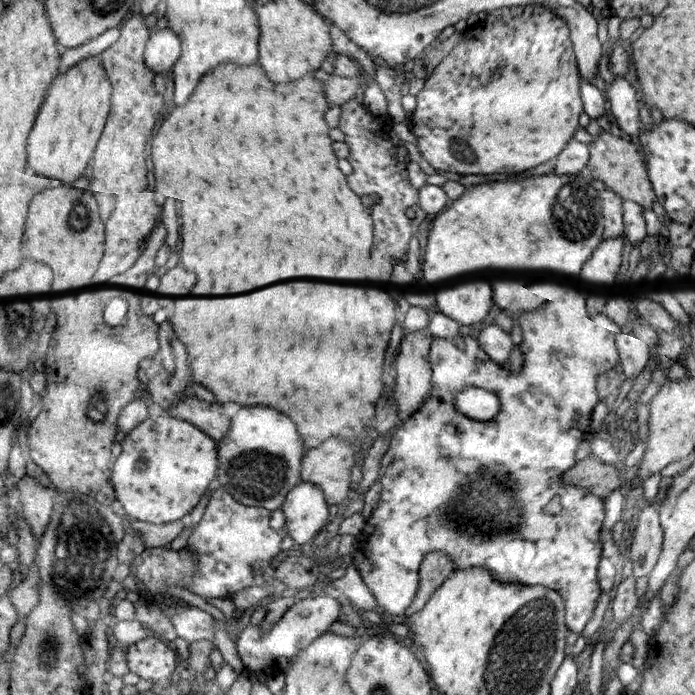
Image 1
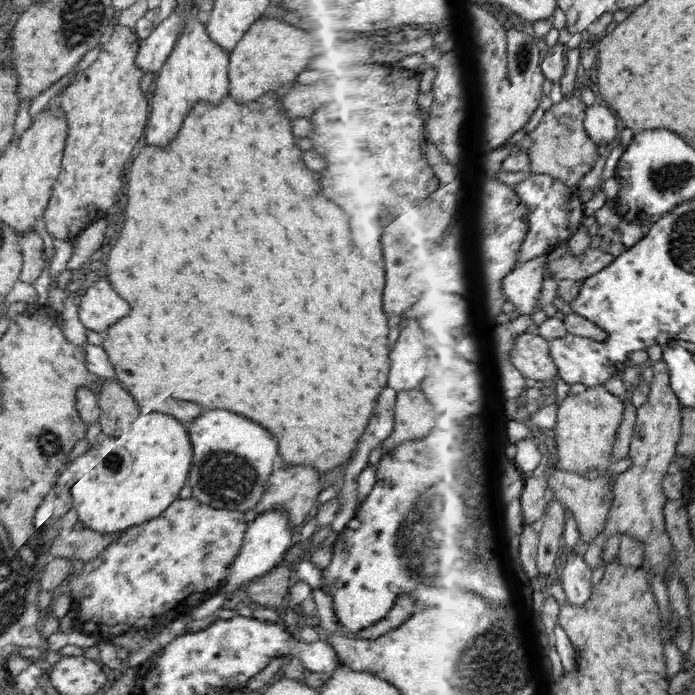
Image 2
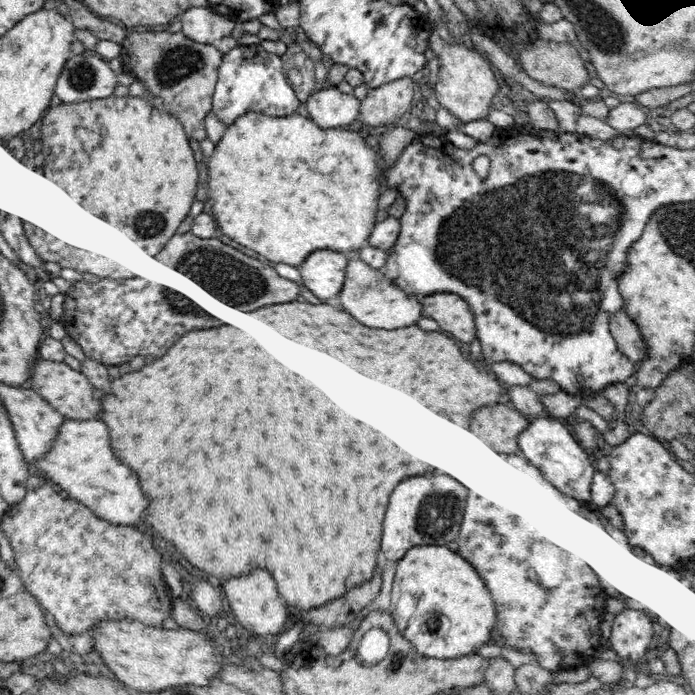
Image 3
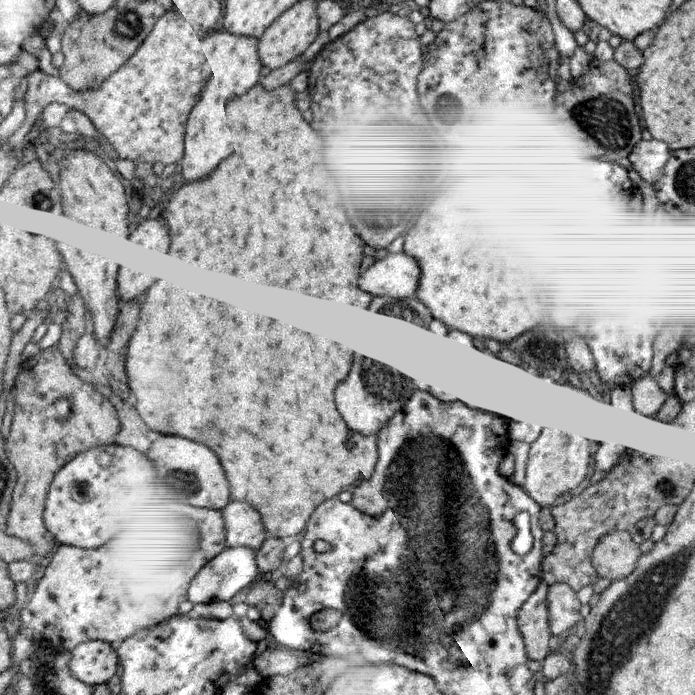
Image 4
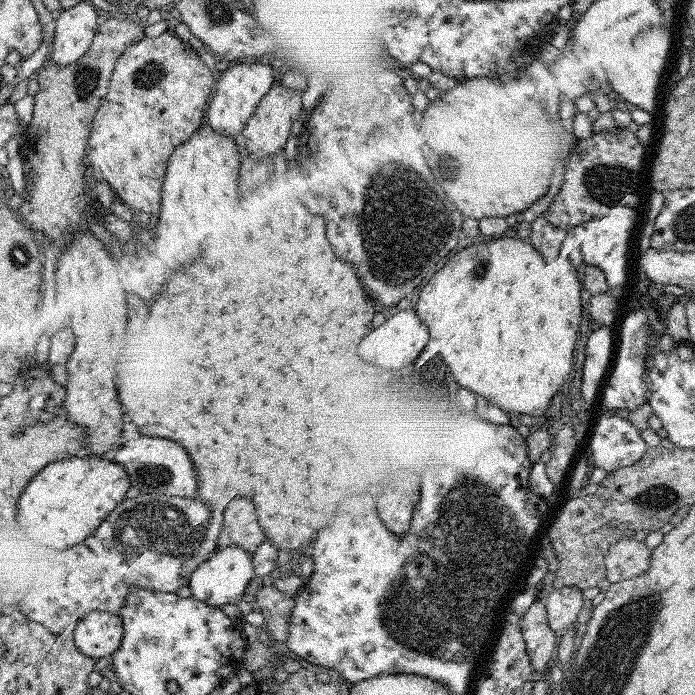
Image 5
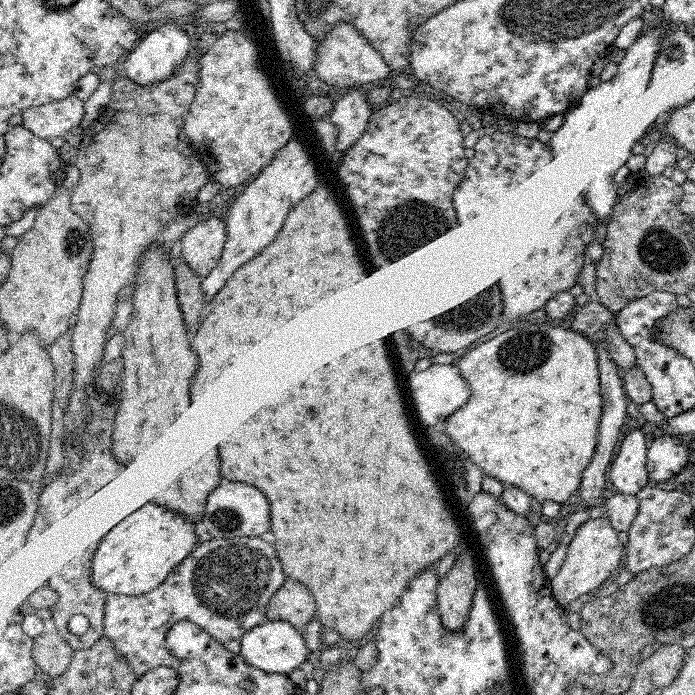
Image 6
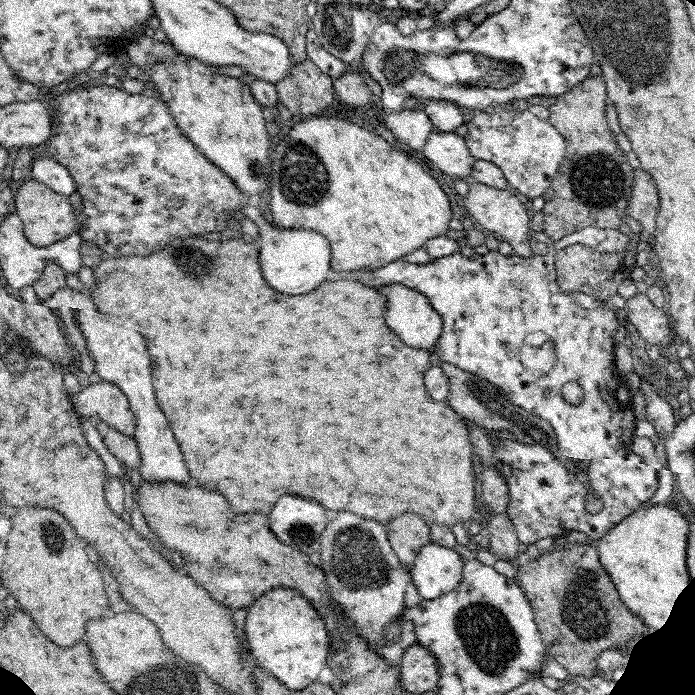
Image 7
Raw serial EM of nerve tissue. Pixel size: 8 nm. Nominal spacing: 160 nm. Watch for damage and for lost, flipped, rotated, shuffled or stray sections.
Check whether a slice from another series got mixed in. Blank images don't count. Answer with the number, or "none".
none

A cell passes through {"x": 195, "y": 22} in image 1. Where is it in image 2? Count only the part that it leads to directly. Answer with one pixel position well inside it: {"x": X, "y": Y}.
{"x": 197, "y": 69}

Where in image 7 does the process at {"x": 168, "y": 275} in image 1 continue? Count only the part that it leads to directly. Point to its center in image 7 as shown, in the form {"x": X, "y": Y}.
{"x": 109, "y": 402}

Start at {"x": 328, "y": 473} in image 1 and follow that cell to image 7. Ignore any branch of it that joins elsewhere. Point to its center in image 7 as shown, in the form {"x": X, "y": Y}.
{"x": 408, "y": 533}

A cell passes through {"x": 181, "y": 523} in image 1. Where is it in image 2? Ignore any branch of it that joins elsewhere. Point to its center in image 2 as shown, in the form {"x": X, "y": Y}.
{"x": 86, "y": 546}

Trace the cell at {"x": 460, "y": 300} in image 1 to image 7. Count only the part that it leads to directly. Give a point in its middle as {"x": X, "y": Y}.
{"x": 297, "y": 263}

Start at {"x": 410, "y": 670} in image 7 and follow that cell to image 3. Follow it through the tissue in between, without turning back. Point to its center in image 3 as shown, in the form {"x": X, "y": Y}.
{"x": 633, "y": 632}

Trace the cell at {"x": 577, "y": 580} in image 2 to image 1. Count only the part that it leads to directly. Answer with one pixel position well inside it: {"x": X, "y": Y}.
{"x": 646, "y": 542}

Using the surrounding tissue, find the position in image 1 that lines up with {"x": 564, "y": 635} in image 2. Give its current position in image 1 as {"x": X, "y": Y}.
{"x": 642, "y": 611}

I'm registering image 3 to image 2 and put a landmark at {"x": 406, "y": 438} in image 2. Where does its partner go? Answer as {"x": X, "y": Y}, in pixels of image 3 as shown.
{"x": 449, "y": 312}

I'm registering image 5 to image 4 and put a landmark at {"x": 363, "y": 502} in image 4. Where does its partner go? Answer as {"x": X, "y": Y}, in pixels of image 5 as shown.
{"x": 388, "y": 496}

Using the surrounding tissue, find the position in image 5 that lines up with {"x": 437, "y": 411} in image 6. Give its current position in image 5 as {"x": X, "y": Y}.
{"x": 398, "y": 355}

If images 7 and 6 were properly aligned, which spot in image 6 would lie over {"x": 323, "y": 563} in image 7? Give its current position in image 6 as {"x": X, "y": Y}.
{"x": 207, "y": 549}

